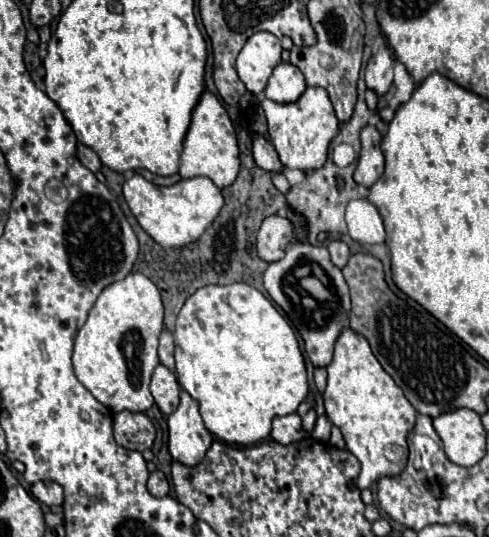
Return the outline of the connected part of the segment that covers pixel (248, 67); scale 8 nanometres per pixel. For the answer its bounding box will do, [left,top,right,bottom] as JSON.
[237,32,281,94]

